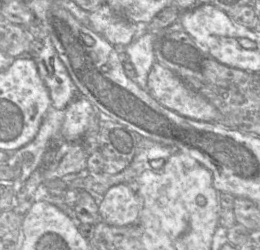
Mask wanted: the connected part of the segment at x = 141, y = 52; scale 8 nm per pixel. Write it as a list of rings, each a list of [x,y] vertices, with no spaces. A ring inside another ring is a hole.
[[[179,20],[160,31],[146,31],[138,39],[134,39],[126,46],[114,45],[117,53],[125,51],[129,55],[130,61],[136,71],[136,83],[143,90],[147,91],[148,74],[156,62],[153,47],[158,33],[178,30],[183,30]]]

